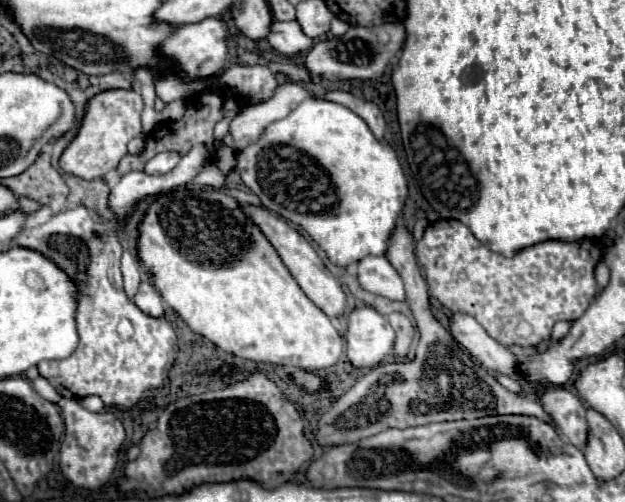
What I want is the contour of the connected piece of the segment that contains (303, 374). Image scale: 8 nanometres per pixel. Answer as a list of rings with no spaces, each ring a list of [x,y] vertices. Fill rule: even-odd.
[[[295,371],[295,383],[307,391],[317,391],[317,387],[321,385],[321,379],[307,371]]]

